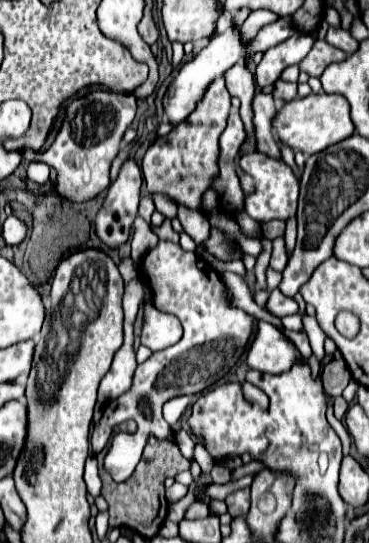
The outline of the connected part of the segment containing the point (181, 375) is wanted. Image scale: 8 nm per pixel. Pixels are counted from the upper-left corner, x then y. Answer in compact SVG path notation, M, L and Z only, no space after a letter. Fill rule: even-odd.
M159 241L155 249L151 249L143 261L141 267L143 277L153 289L155 295L155 307L163 313L175 315L183 325L183 337L177 345L153 353L145 363L141 363L135 371L133 387L123 393L119 399L109 401L103 407L103 419L95 425L91 433L91 449L93 455L97 455L113 435L113 429L133 419L137 423L137 457L131 457L129 475L135 471L137 463L141 461L143 449L147 445L147 439L153 435L157 439L169 439L173 435L171 425L163 419L161 407L165 401L177 397L177 395L195 395L203 389L211 387L215 383L215 367L233 367L239 357L243 355L247 343L251 341L253 329L255 329L255 317L247 315L243 309L233 307L231 299L225 291L225 283L221 275L207 265L197 253L187 253L175 243ZM139 397L149 397L153 407L153 419L147 421L139 411Z

